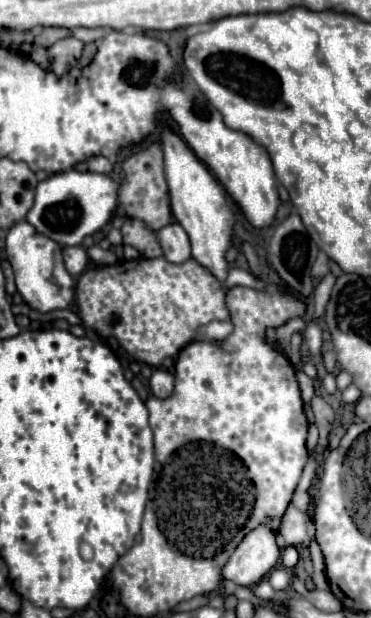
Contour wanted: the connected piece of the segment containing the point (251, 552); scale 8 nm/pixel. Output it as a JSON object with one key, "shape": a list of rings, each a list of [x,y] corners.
{"shape":[[[270,522],[258,526],[256,530],[252,530],[242,542],[240,546],[234,550],[234,554],[228,558],[228,562],[222,568],[222,578],[224,580],[232,580],[238,586],[254,586],[258,584],[278,562],[280,556],[280,548],[276,546],[276,534],[270,528]]]}

